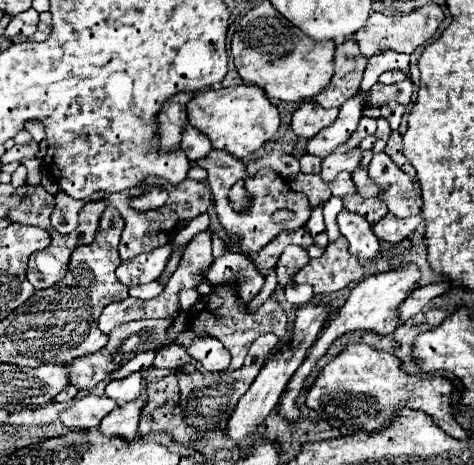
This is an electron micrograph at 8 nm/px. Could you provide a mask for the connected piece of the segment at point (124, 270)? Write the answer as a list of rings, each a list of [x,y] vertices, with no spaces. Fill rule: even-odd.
[[[171,243],[161,249],[153,249],[149,253],[141,253],[125,263],[121,263],[117,267],[117,279],[127,285],[127,287],[133,287],[133,285],[143,285],[143,283],[151,283],[155,281],[163,267],[167,265],[169,257],[171,257]]]

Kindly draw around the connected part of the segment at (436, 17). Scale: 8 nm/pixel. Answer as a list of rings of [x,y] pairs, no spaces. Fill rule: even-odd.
[[[427,3],[423,9],[419,11],[413,11],[409,15],[403,15],[403,17],[387,17],[387,15],[381,15],[381,13],[373,13],[367,21],[367,25],[355,35],[357,43],[359,43],[359,49],[361,53],[369,59],[373,57],[373,53],[379,49],[379,47],[385,47],[385,49],[393,49],[397,53],[413,53],[417,47],[425,45],[439,29],[439,25],[443,23],[445,15],[441,11],[439,5],[435,3]]]

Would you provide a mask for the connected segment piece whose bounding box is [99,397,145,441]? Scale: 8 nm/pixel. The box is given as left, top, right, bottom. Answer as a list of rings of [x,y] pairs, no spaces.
[[[137,397],[131,403],[119,405],[117,409],[113,409],[113,413],[105,415],[99,429],[105,435],[119,435],[125,437],[125,441],[131,441],[133,437],[137,437],[137,425],[141,419],[141,409],[143,409],[145,401],[141,397]]]

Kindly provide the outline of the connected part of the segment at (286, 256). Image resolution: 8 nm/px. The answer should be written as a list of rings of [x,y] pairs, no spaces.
[[[289,245],[283,249],[283,255],[277,263],[277,281],[281,287],[285,287],[287,283],[293,281],[293,277],[297,275],[297,271],[301,271],[301,267],[305,267],[309,263],[309,255],[307,249],[297,247],[297,245]]]

